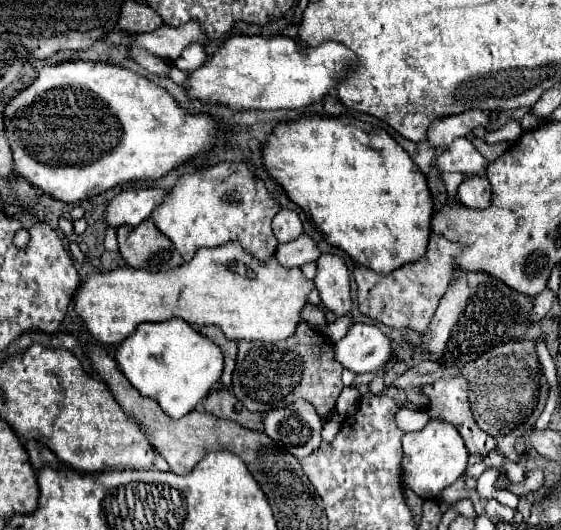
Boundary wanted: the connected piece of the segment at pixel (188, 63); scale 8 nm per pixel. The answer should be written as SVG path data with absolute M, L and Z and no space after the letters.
M190 44L190 46L184 50L184 54L182 54L180 58L172 60L170 64L176 66L176 68L180 68L180 70L188 70L188 72L192 72L192 70L200 68L200 64L204 64L204 60L206 60L206 52L204 52L204 48L202 48L200 44Z

